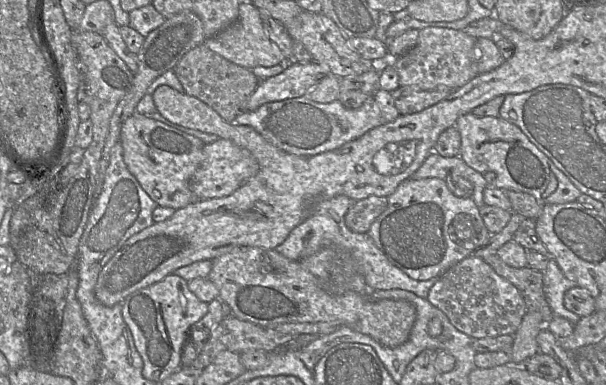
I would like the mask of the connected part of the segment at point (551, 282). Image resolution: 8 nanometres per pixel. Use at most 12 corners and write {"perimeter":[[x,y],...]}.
{"perimeter":[[550,258],[543,275],[544,294],[553,314],[576,325],[581,317],[564,305],[576,283]]}

